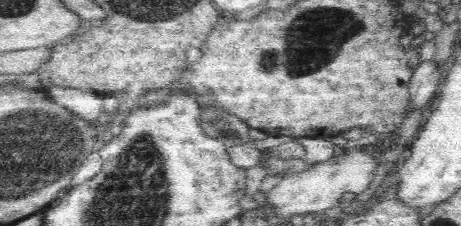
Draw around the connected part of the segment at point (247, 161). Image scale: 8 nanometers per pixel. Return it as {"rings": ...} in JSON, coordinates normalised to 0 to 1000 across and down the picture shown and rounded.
{"rings":[[[586,602],[570,619],[547,619],[514,646],[495,646],[492,686],[501,717],[518,743],[536,748],[562,726],[566,664],[599,650],[607,637],[636,628],[642,606],[631,602]]]}

